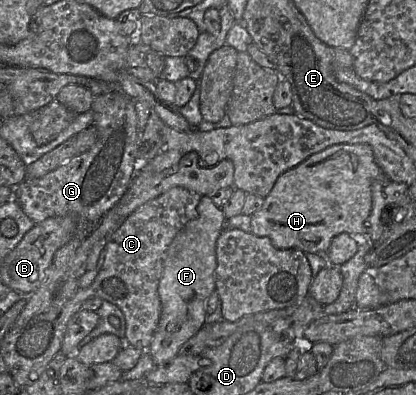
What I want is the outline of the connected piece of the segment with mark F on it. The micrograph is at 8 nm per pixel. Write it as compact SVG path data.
M201 197L197 217L176 235L164 254L163 273L158 285L161 315L152 342L145 351L152 356L156 366L173 359L181 346L205 325L205 303L215 292L216 242L226 221L221 208L209 197Z

